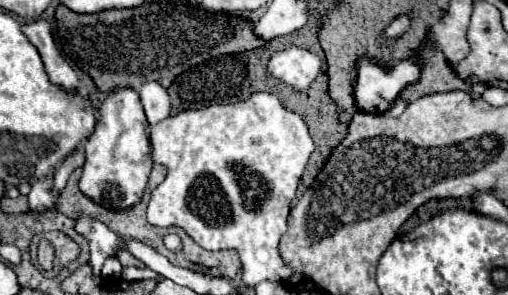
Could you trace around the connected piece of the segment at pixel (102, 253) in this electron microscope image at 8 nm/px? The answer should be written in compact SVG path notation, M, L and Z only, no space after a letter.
M79 217L75 221L77 233L85 235L91 245L91 269L93 277L101 277L101 267L103 261L111 255L115 255L115 249L119 245L119 239L113 231L109 231L103 223L89 219L89 217Z

